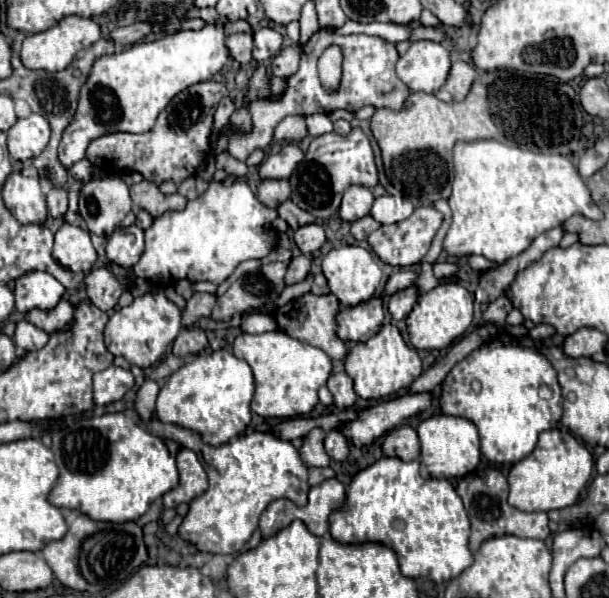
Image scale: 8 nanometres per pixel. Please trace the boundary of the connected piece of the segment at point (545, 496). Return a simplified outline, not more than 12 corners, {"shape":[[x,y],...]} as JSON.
{"shape":[[545,430],[507,474],[523,512],[577,502],[593,472],[587,448]]}

